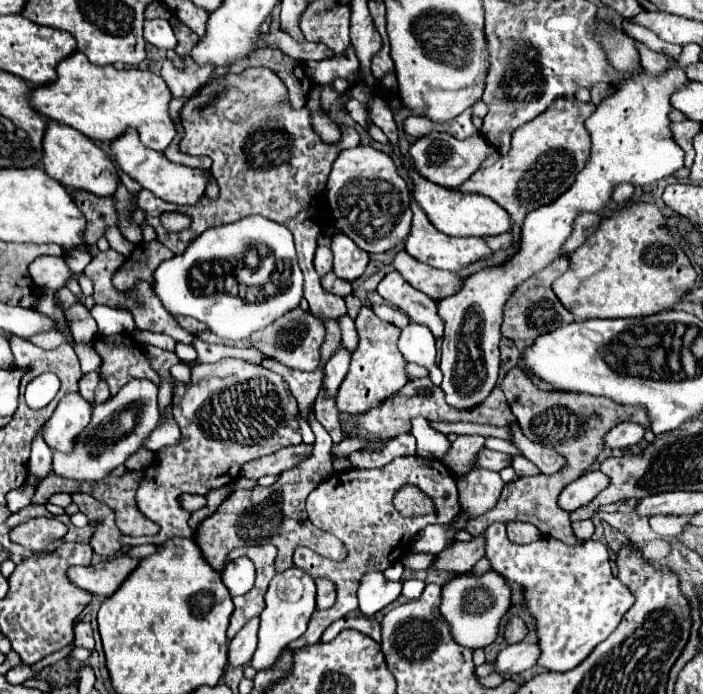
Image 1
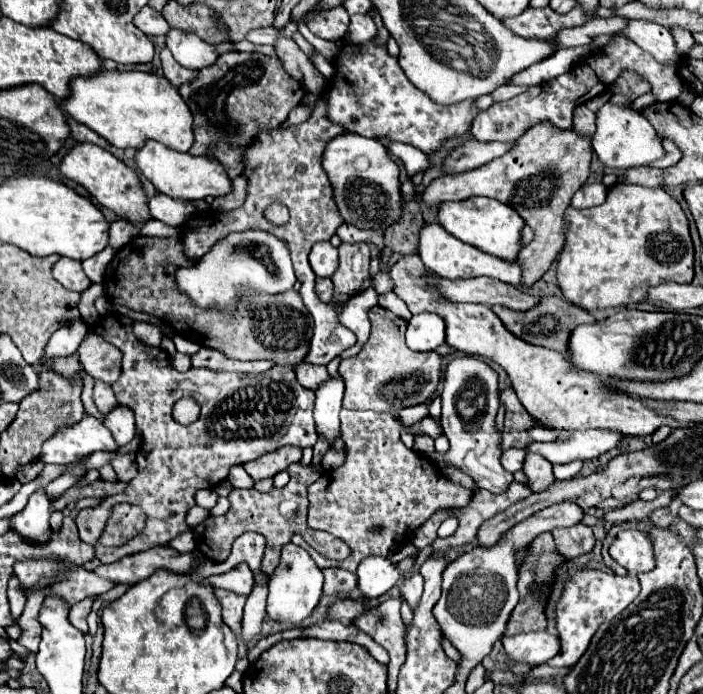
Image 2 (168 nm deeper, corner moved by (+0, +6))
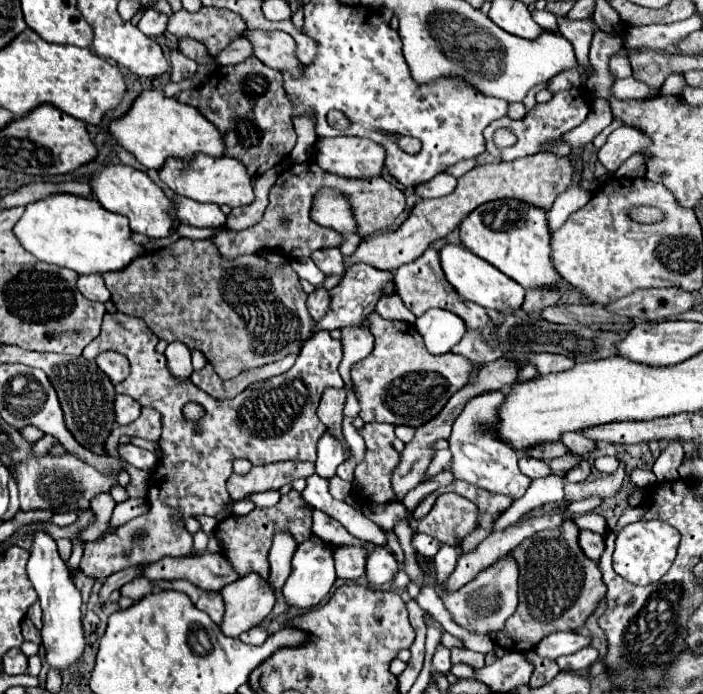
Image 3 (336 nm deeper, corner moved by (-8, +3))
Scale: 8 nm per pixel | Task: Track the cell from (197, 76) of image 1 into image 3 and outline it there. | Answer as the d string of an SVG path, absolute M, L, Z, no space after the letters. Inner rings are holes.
M178 50L170 52L170 64L172 64L172 80L180 82L180 80L188 80L190 76L196 74L198 64L192 62L190 58L182 56Z

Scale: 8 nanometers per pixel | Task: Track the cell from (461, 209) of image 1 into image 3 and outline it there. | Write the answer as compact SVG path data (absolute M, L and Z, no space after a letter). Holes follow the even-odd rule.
M520 200L486 202L464 218L464 222L460 224L460 240L470 252L484 258L500 272L520 282L524 288L562 288L564 284L550 260L550 230L546 224L546 214L536 206L524 204Z

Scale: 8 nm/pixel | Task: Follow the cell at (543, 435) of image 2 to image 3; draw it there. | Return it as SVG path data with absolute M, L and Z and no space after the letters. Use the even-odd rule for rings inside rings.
M566 432L566 434L560 438L560 442L562 442L562 444L566 444L566 446L568 446L568 450L570 450L570 452L574 452L574 454L576 454L576 452L580 452L580 450L582 450L582 452L584 452L584 450L588 452L588 450L596 448L592 440L584 438L584 436L582 436L582 434L578 434L578 432Z

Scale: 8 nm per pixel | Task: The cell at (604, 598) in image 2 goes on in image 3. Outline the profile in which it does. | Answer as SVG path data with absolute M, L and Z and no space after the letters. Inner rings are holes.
M588 646L588 648L582 648L576 654L560 656L556 662L558 662L560 670L564 670L564 672L578 672L578 670L590 668L596 660L598 660L598 650L592 648L592 646Z

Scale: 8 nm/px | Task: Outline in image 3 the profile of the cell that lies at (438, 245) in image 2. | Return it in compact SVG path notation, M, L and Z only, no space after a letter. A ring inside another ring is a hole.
M444 244L440 250L440 264L442 264L446 280L456 288L456 292L462 298L466 298L470 302L476 302L484 308L494 308L500 312L510 312L512 308L520 308L524 302L526 290L516 280L510 280L510 276L502 274L498 268L494 268L486 260L478 258L462 244Z

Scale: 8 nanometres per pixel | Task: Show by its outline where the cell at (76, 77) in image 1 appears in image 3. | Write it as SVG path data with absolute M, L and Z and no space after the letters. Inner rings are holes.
M142 90L132 102L130 110L122 118L108 124L108 130L124 150L138 158L140 164L154 170L158 170L168 156L188 160L188 156L194 156L196 152L210 156L222 156L224 152L224 140L212 122L200 116L196 108L164 96L160 90Z

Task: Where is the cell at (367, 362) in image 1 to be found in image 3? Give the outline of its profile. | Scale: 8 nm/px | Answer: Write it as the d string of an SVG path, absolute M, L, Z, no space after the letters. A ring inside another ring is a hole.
M378 312L368 316L370 332L376 338L374 350L364 360L352 366L352 382L356 388L356 400L360 404L360 418L364 422L388 422L422 426L432 420L448 398L468 384L472 362L458 354L434 356L424 348L424 342L410 322L386 320Z

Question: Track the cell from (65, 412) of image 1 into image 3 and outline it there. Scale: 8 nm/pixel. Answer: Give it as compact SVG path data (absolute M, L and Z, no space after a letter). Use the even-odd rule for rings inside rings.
M118 444L118 454L124 462L140 468L140 470L154 470L156 462L158 462L158 456L150 450L144 450L144 448L138 448L134 444Z

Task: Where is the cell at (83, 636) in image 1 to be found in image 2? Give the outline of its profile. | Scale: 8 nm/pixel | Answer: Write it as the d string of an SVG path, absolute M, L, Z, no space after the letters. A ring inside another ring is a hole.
M94 597L90 599L82 599L78 605L74 605L72 609L70 609L70 619L74 621L72 625L76 625L80 631L88 631L88 625L86 625L86 617L88 617L88 613L90 613L90 609L92 609L92 603L94 603Z

